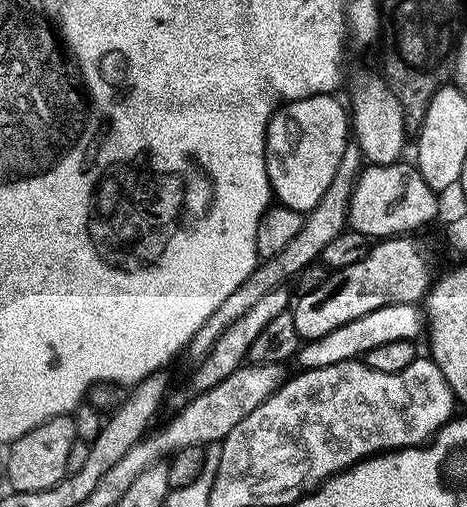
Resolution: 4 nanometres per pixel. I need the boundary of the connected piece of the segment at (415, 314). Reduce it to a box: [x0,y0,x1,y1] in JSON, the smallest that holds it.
[301,304,425,372]

